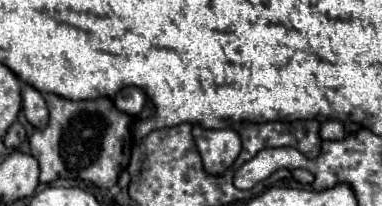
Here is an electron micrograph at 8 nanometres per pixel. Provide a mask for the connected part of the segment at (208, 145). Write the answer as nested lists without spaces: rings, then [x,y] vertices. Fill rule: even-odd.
[[[194,126],[192,134],[202,156],[204,170],[210,176],[222,176],[240,154],[240,136],[234,130],[224,132]]]

